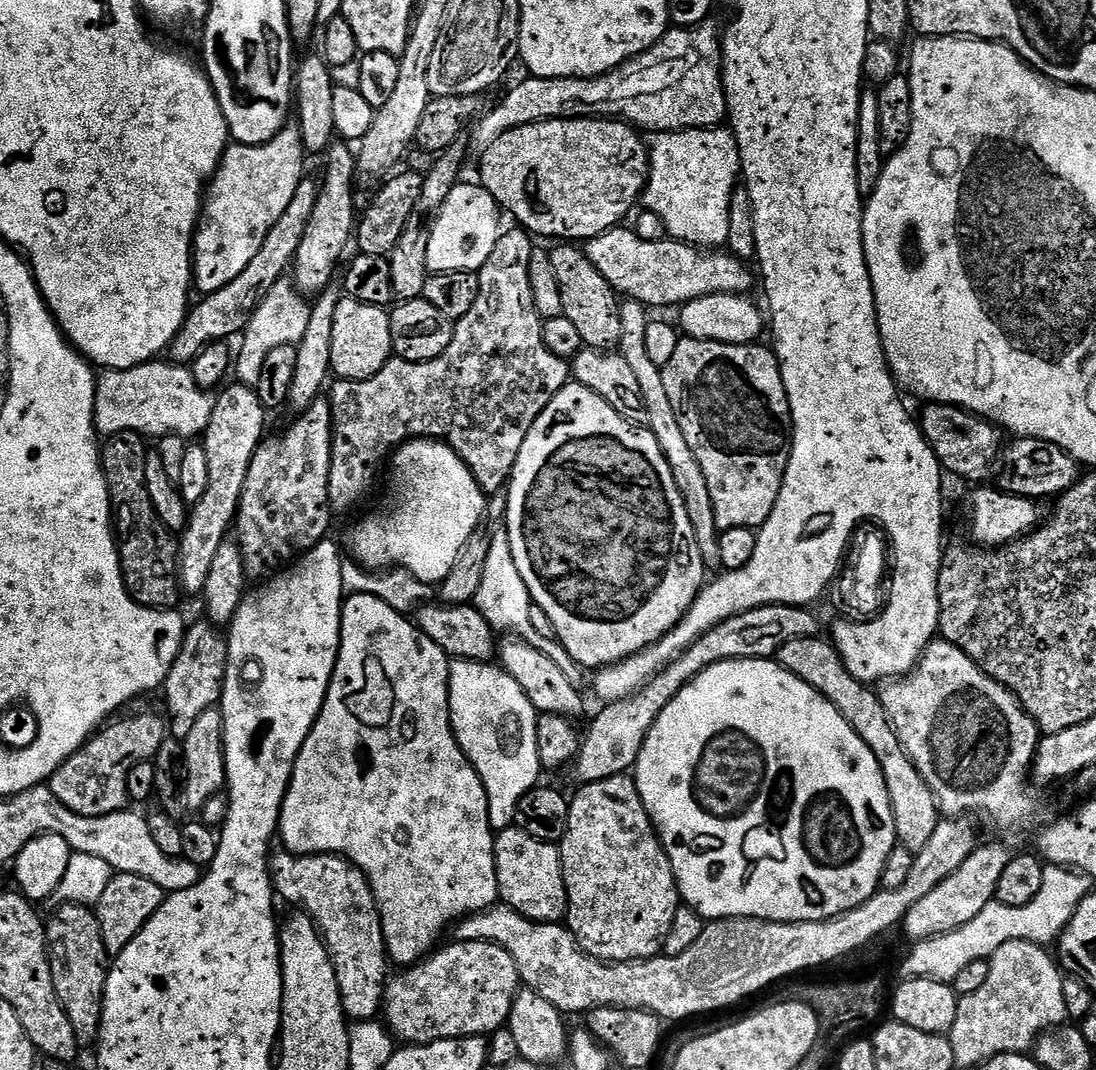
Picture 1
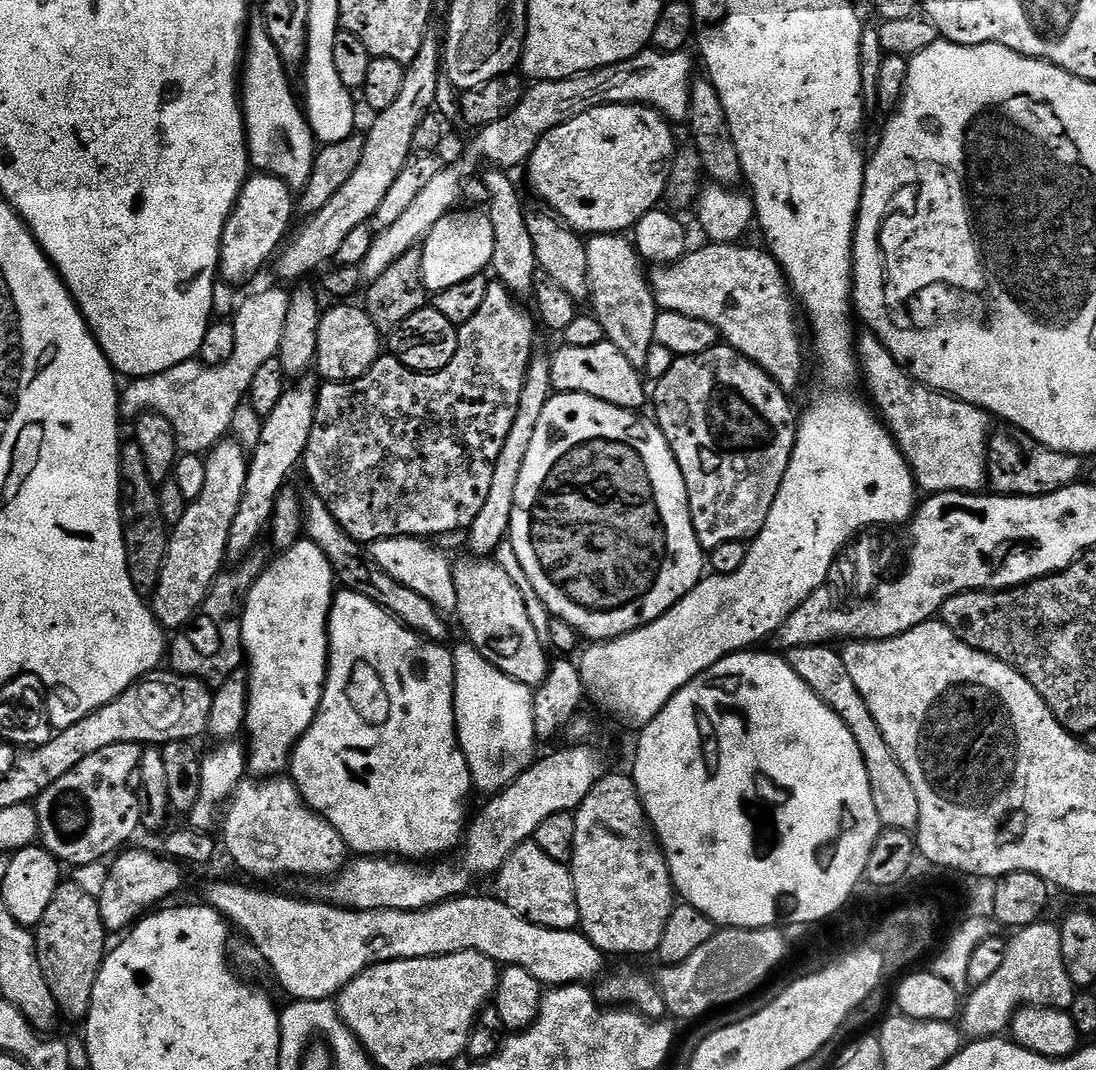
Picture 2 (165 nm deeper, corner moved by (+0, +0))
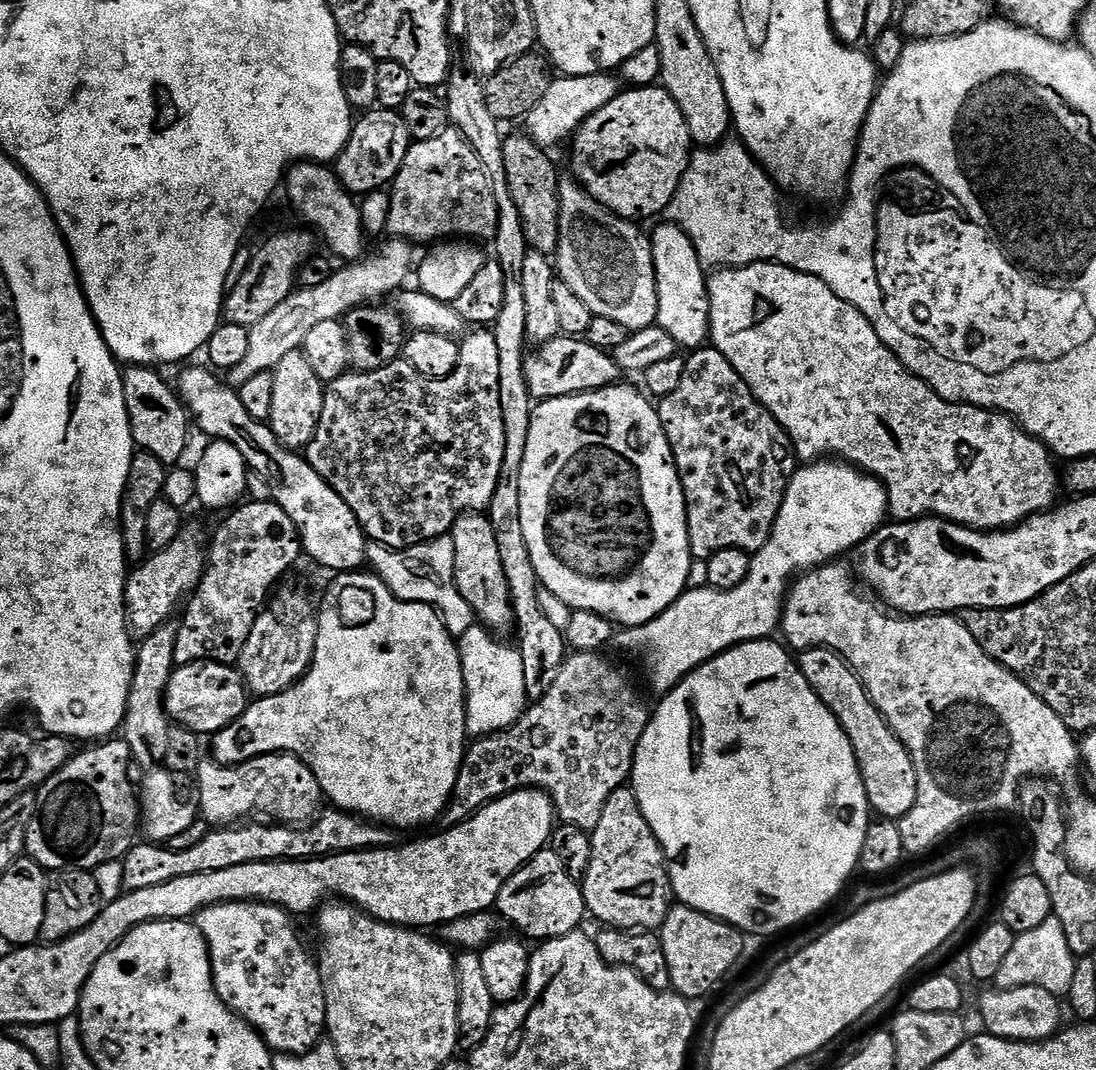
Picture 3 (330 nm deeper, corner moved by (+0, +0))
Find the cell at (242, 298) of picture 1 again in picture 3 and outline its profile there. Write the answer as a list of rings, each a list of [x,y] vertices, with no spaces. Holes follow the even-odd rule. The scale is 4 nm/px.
[[[377,106],[361,116],[364,117],[353,123],[350,138],[334,161],[336,177],[346,191],[357,198],[387,189],[396,179],[398,170],[402,170],[402,162],[406,162],[406,154],[414,142],[410,130],[406,130],[406,122],[395,108]]]

